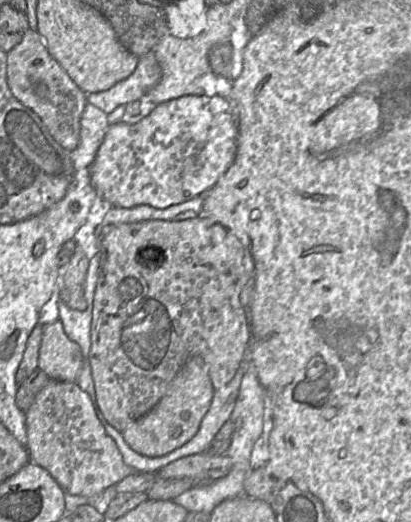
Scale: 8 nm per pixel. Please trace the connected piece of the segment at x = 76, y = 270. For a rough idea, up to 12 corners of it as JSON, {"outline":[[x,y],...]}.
{"outline":[[76,245],[62,270],[59,300],[87,307],[84,283],[89,259]]}

